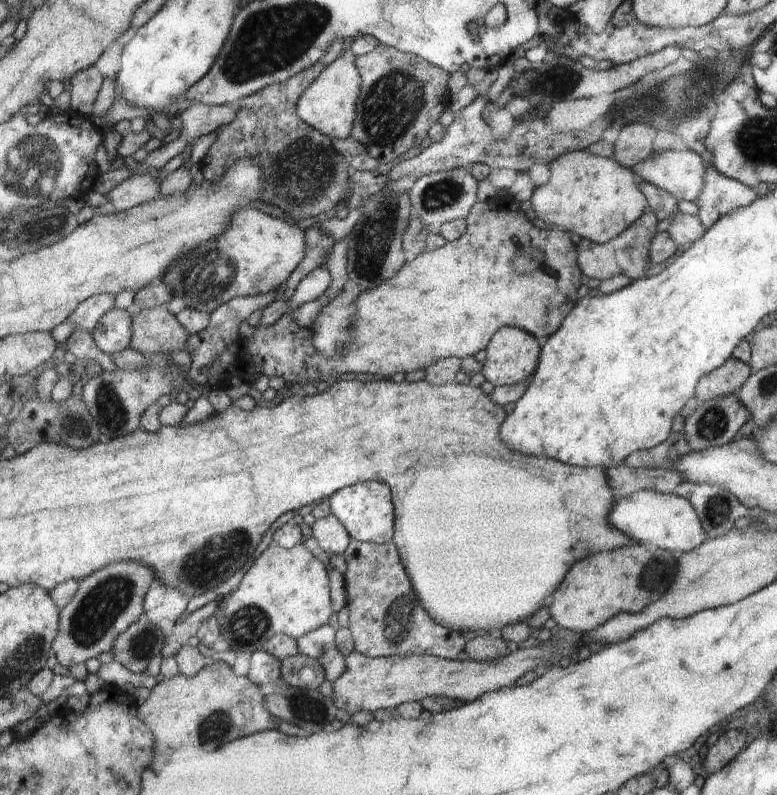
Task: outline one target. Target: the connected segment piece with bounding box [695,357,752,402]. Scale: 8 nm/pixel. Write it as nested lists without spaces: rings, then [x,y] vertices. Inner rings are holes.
[[[731,357],[718,369],[708,373],[708,378],[700,382],[700,390],[695,390],[695,396],[706,402],[718,397],[736,395],[751,373],[751,366],[748,363]]]

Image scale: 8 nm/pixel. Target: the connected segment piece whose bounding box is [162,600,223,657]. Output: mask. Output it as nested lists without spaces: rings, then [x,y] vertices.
[[[214,600],[210,604],[206,604],[204,608],[199,608],[196,612],[187,616],[185,621],[180,620],[178,625],[175,626],[170,638],[162,647],[162,655],[164,657],[171,657],[172,655],[177,655],[180,649],[184,645],[188,645],[188,642],[194,638],[194,636],[199,636],[200,629],[202,625],[214,616],[215,611],[218,608],[222,608],[223,601]]]

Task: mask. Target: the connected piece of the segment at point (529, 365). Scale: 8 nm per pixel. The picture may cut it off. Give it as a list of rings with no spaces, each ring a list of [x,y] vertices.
[[[503,326],[494,334],[486,348],[483,375],[494,387],[515,385],[526,380],[537,369],[536,366],[539,366],[538,354],[541,354],[540,346],[534,335],[530,336],[530,333],[518,327]]]

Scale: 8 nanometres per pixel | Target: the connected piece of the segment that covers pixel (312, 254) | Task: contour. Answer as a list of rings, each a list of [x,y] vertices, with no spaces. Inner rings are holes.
[[[319,224],[309,226],[304,234],[306,236],[306,254],[295,272],[288,277],[288,290],[286,290],[288,294],[294,292],[294,288],[298,286],[302,278],[323,264],[335,243],[332,237],[325,235],[319,229]]]

